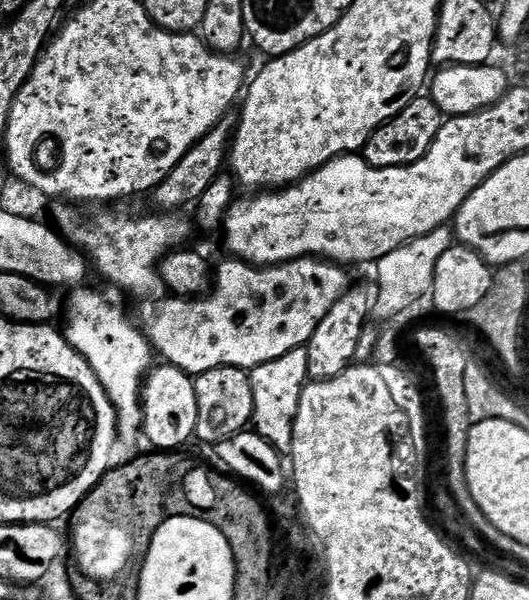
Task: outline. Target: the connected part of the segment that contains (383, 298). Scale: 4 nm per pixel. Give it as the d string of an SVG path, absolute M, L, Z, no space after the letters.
M449 225L436 228L428 232L428 236L420 236L400 248L396 252L388 252L376 263L378 278L376 285L378 288L378 299L374 305L373 317L386 318L384 320L394 320L409 308L413 302L418 302L422 297L429 295L434 289L434 273L436 264L444 252L448 252L450 246L455 245L456 235Z

